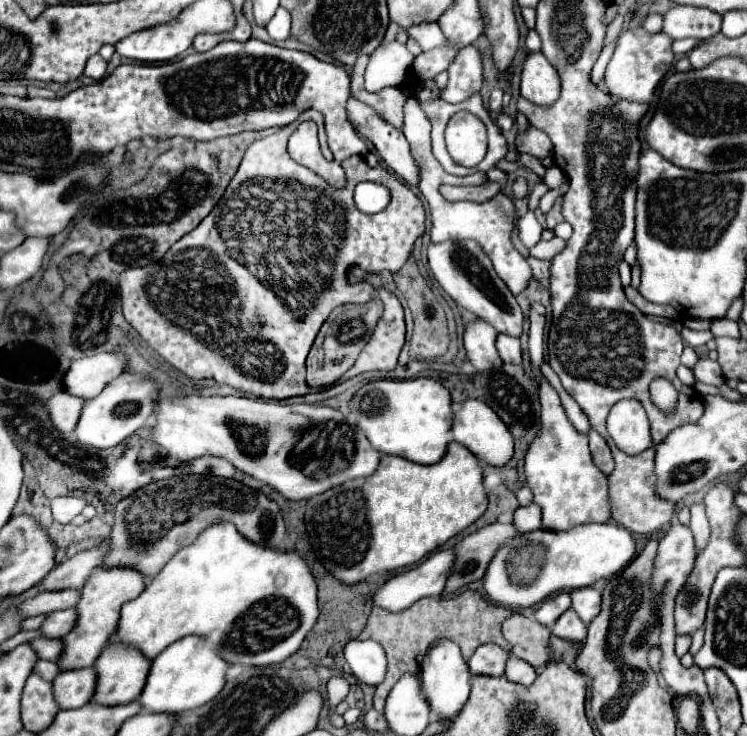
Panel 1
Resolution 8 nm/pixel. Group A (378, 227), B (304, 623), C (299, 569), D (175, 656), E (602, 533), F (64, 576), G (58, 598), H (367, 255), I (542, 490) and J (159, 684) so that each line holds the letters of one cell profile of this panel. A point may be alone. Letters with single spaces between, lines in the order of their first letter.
A H
B C
D J
E
F
G
I

